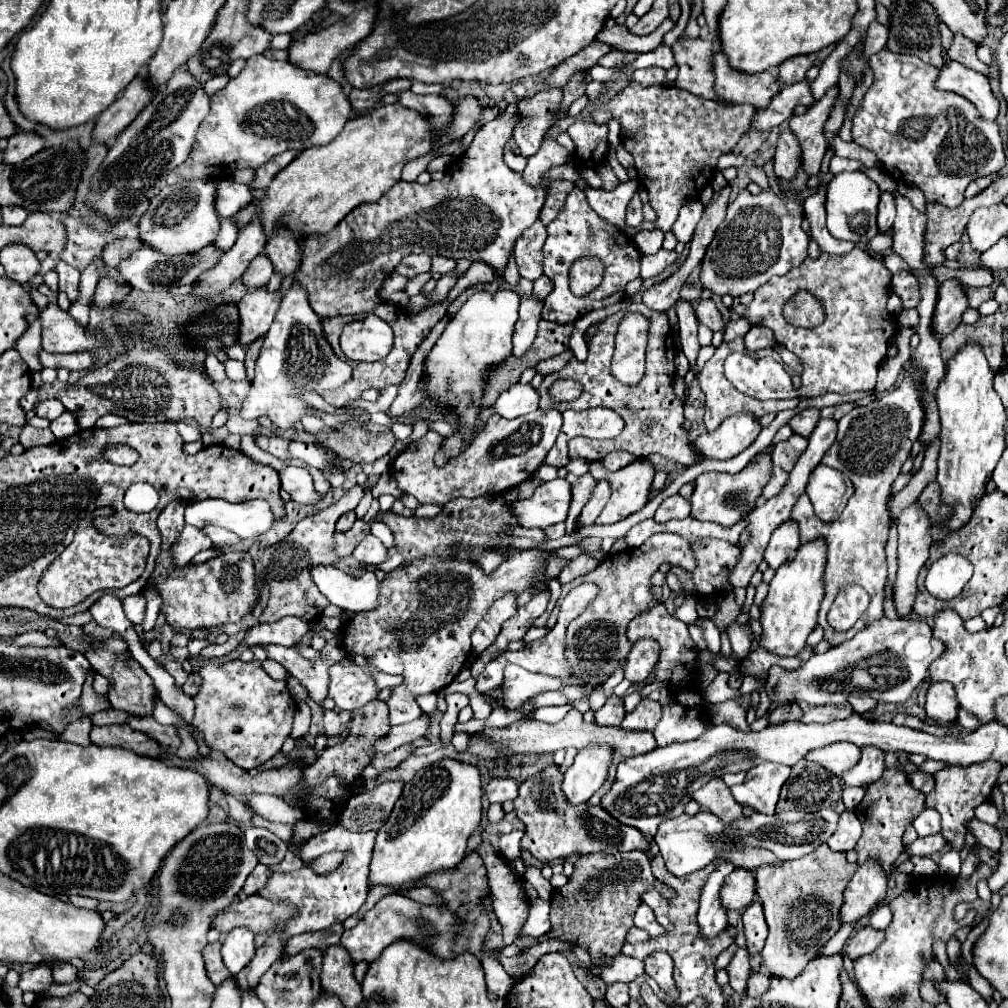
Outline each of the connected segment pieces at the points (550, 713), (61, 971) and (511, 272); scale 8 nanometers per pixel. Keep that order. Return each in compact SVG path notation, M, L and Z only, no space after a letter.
M566 704L566 706L554 706L554 708L540 708L540 710L534 710L532 716L534 720L544 720L544 722L558 722L566 716L566 712L570 710L572 706Z
M56 962L52 966L52 978L56 984L68 984L68 982L74 982L78 976L78 970L68 964L68 962Z
M513 252L510 255L510 260L508 261L508 266L506 267L503 278L505 278L506 282L510 285L518 286L519 272Z

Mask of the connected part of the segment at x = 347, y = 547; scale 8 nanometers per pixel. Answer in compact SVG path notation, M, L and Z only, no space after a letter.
M356 522L356 526L350 528L348 532L336 532L334 534L334 538L336 538L334 552L338 556L350 556L368 530L370 530L370 526L366 526L364 522Z

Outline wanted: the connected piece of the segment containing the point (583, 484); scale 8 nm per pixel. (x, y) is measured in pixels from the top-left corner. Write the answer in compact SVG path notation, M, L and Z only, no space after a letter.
M568 474L566 480L570 482L572 486L572 502L570 502L570 514L568 514L565 520L566 535L570 536L574 531L575 522L580 514L580 510L584 508L584 504L588 502L594 486L596 486L596 480L592 478L592 474L584 474L584 476L574 476L574 474Z

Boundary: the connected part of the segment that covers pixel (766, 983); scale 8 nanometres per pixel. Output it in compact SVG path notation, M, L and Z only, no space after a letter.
M750 974L748 992L746 992L750 998L760 998L764 992L768 992L768 988L770 988L770 978L768 978L768 976Z

